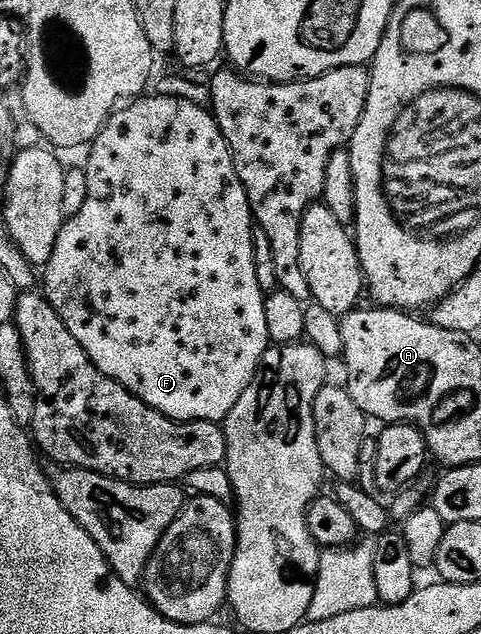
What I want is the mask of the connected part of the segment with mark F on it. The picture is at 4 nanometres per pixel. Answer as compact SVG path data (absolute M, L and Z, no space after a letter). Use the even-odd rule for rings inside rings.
M150 93L115 110L94 142L89 144L89 151L90 156L84 160L88 177L88 201L84 201L80 213L69 216L63 222L60 237L56 237L56 249L52 249L52 257L44 268L45 297L52 309L60 313L64 325L68 325L68 333L80 341L80 349L88 353L92 365L96 365L104 377L112 377L112 381L124 385L128 393L179 423L208 421L221 424L228 413L232 413L236 401L244 397L244 389L252 385L264 353L272 345L268 337L268 321L264 321L266 295L260 289L260 281L256 281L256 224L250 213L246 190L234 168L228 141L205 106L178 96Z

